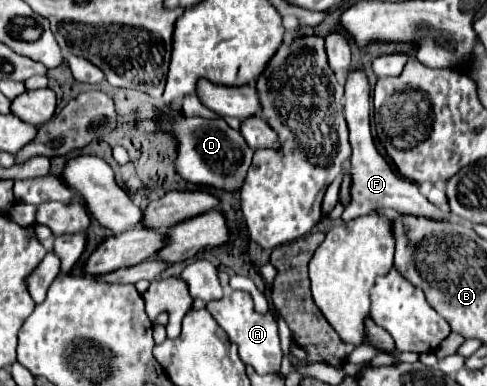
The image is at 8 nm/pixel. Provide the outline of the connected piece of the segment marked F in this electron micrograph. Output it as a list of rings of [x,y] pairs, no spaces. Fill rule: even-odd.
[[[350,70],[348,80],[346,80],[346,92],[344,92],[344,116],[350,132],[350,204],[346,206],[342,220],[354,220],[358,216],[366,216],[372,212],[386,212],[394,216],[426,216],[432,220],[450,220],[448,214],[438,210],[434,204],[428,202],[418,190],[418,186],[402,176],[398,176],[390,164],[384,160],[382,154],[378,154],[374,146],[374,138],[370,132],[370,86],[368,78],[362,70]]]

